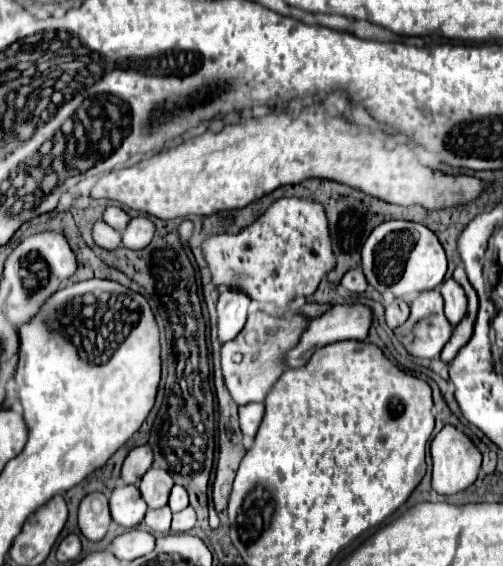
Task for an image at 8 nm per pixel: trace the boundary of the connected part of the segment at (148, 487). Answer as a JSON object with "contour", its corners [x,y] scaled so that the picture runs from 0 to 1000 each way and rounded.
{"contour":[[[302,825],[290,832],[286,846],[278,850],[278,871],[298,899],[314,899],[334,889],[342,857],[346,857],[346,846],[334,839],[334,832],[318,832]]]}

